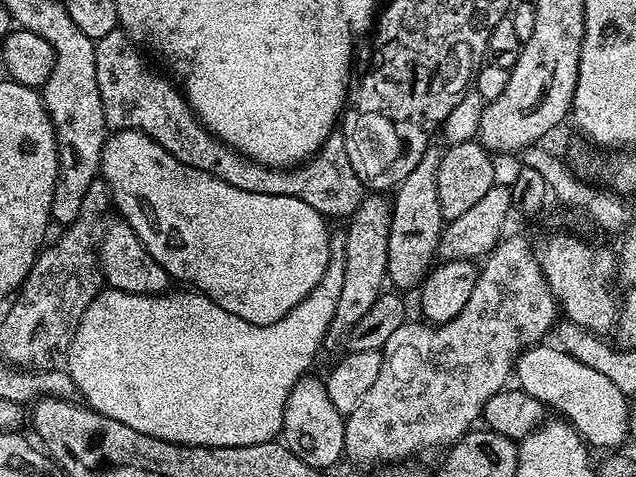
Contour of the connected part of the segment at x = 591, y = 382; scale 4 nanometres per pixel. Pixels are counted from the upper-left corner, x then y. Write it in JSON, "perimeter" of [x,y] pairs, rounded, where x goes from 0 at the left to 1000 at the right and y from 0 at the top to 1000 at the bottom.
{"perimeter":[[[862,721],[840,723],[811,751],[810,805],[822,816],[827,828],[854,841],[863,860],[876,857],[881,866],[895,866],[899,872],[898,897],[917,922],[920,916],[925,925],[951,933],[956,945],[967,943],[972,822],[965,803],[945,780],[918,767],[873,721]]]}

